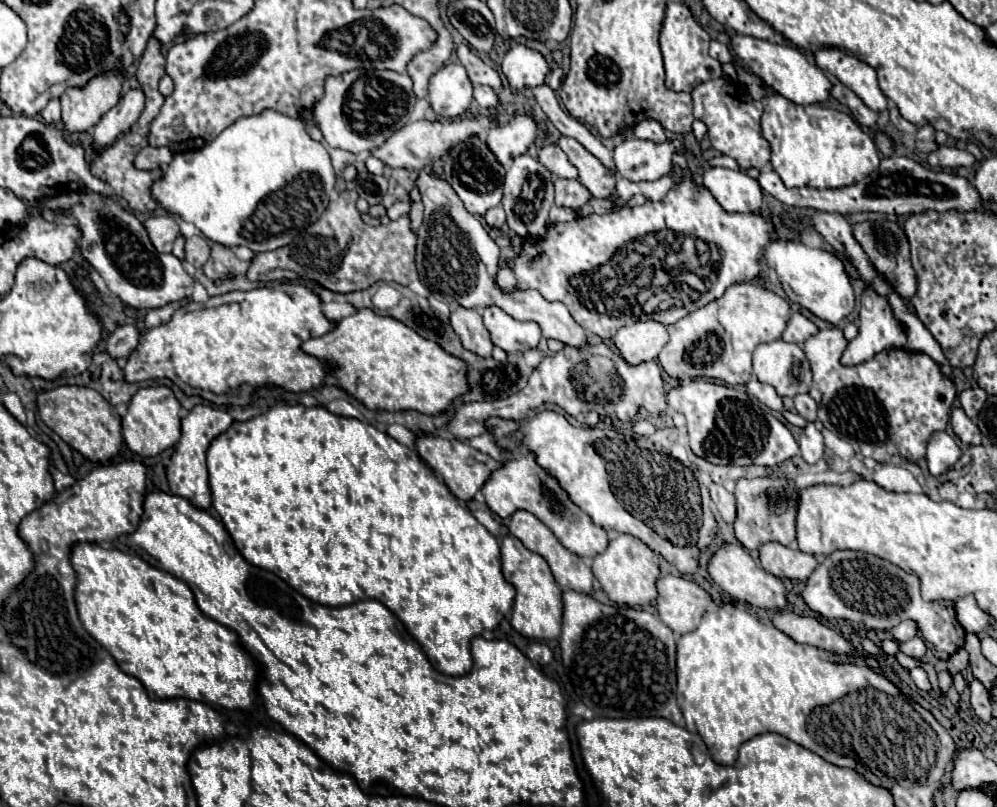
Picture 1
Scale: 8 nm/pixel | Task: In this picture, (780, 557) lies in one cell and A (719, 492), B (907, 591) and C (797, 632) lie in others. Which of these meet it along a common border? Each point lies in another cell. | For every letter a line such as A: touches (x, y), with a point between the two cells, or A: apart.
A: apart
B: touches (812, 572)
C: apart

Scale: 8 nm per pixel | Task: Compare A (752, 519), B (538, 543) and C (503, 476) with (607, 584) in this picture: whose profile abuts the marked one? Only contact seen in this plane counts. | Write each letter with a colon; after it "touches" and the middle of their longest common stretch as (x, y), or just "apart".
A: apart
B: touches (593, 572)
C: touches (603, 551)

